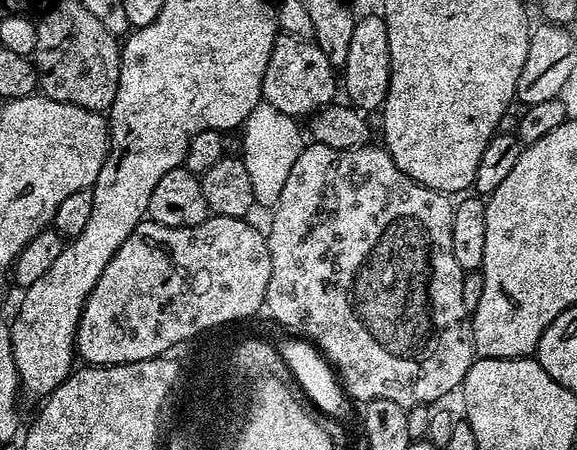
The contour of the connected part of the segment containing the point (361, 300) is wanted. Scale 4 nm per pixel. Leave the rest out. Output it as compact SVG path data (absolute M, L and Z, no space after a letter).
M313 142L313 143L310 143L310 145L311 145L311 146L310 146L310 148L309 148L309 145L308 145L308 146L305 146L305 147L302 147L302 149L301 149L301 153L300 153L300 154L299 154L299 158L295 158L295 166L291 166L291 174L287 174L287 182L283 182L283 194L279 194L279 202L278 202L278 203L277 203L277 207L276 207L276 208L274 208L274 209L272 209L272 212L271 212L271 216L273 216L273 221L271 221L271 222L270 222L270 224L269 224L269 228L268 228L268 227L267 227L267 239L268 239L268 242L269 242L269 253L270 253L270 254L271 254L271 282L267 282L267 294L266 294L266 295L265 295L265 303L264 303L264 307L265 307L265 308L266 308L266 309L267 309L267 312L268 312L268 308L269 308L269 312L270 312L270 314L271 314L271 315L273 315L273 316L274 316L274 318L275 318L275 319L277 319L277 320L278 320L278 322L279 322L279 323L281 323L281 324L282 324L282 326L283 326L283 327L285 327L285 328L290 328L290 330L289 330L289 332L290 332L290 333L293 333L293 334L300 334L300 335L301 335L301 336L302 336L302 337L305 337L305 338L311 338L311 340L312 340L312 343L313 343L313 344L315 344L315 345L316 345L316 346L317 346L317 348L318 348L318 349L319 349L319 351L320 351L320 353L321 353L321 355L323 355L323 356L324 356L324 357L325 357L325 358L326 358L326 360L328 360L328 361L329 361L329 363L330 363L330 364L331 364L331 365L332 365L332 366L333 366L333 368L334 368L334 369L335 369L335 371L336 371L336 374L337 374L337 376L338 376L338 377L339 377L339 379L340 379L340 382L341 382L341 384L342 384L342 385L343 385L343 387L344 387L344 390L345 390L345 392L347 392L347 393L348 393L348 395L349 395L349 396L350 396L350 397L352 397L352 399L353 399L353 400L354 400L354 401L357 401L357 400L361 400L361 401L360 401L360 402L368 402L368 401L371 401L371 400L378 400L378 399L379 399L379 398L387 398L387 399L388 399L388 400L390 400L390 401L391 401L391 402L395 402L395 403L396 403L396 404L397 404L397 405L399 405L399 407L401 407L401 408L403 408L403 409L406 409L406 410L408 410L408 409L411 409L411 408L414 408L414 407L415 407L415 406L419 406L419 405L420 405L420 404L428 404L428 405L430 405L430 406L433 406L433 405L436 405L436 404L437 404L437 403L438 403L438 402L441 402L441 401L437 401L437 402L436 402L436 400L441 400L441 399L443 399L443 398L444 398L444 396L445 396L445 395L447 395L447 394L448 394L448 392L453 392L453 393L456 393L456 392L457 392L457 391L458 391L458 389L460 389L460 386L461 386L461 384L462 384L462 382L463 382L463 381L465 381L465 375L466 375L466 374L467 374L467 370L468 370L468 369L469 369L469 368L470 368L470 366L472 366L472 365L473 365L473 361L474 361L474 359L475 359L475 353L474 353L474 351L473 351L473 329L472 329L472 327L471 327L471 313L470 313L470 312L469 312L469 311L468 311L468 310L467 310L467 306L463 306L463 278L464 278L464 277L465 277L465 273L464 273L464 272L462 272L462 270L461 270L461 267L460 267L460 266L459 266L459 262L455 262L455 254L451 254L451 218L452 218L452 217L453 217L453 205L454 205L454 201L453 201L453 200L452 200L452 199L450 199L450 197L449 197L449 196L448 196L448 195L446 195L446 193L444 193L444 192L437 192L437 191L436 191L436 190L434 190L434 188L428 188L428 187L427 187L427 186L423 186L423 185L422 185L422 184L420 184L420 183L419 183L419 182L415 182L415 178L411 178L411 177L410 177L410 176L408 176L408 175L407 175L407 174L403 174L403 170L399 170L399 166L395 166L395 162L394 162L394 161L393 161L393 159L391 159L391 158L390 158L390 157L389 157L389 154L388 154L388 152L386 152L386 151L385 151L385 149L384 149L384 147L381 147L381 146L377 146L377 148L371 148L371 147L372 147L372 146L364 146L364 147L360 147L360 148L353 148L353 149L332 149L332 148L331 148L331 147L329 147L329 146L325 146L325 145L323 145L323 144L319 144L319 143L316 143L316 142Z

